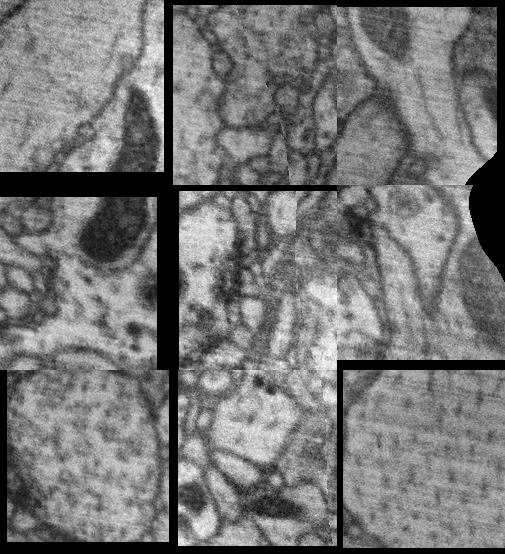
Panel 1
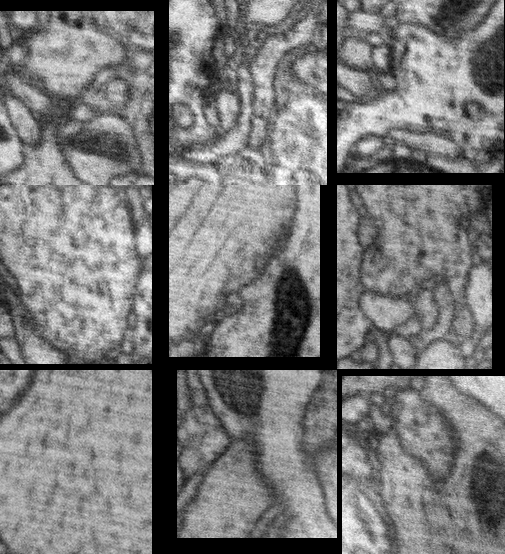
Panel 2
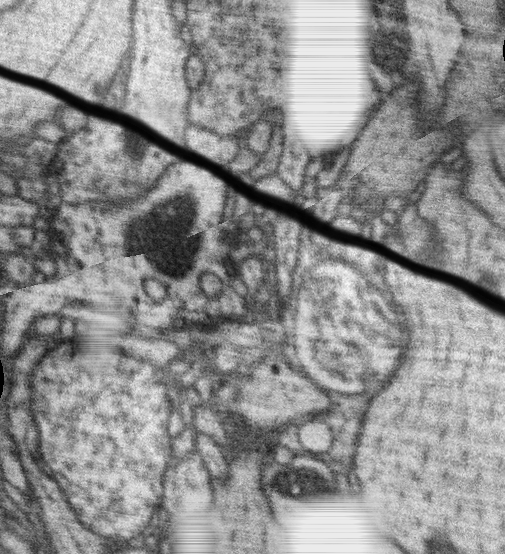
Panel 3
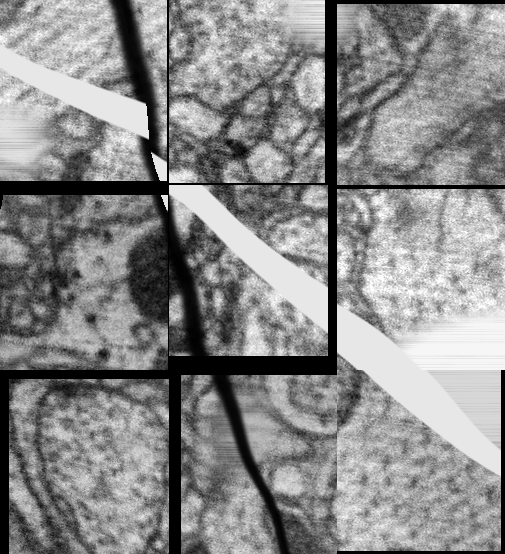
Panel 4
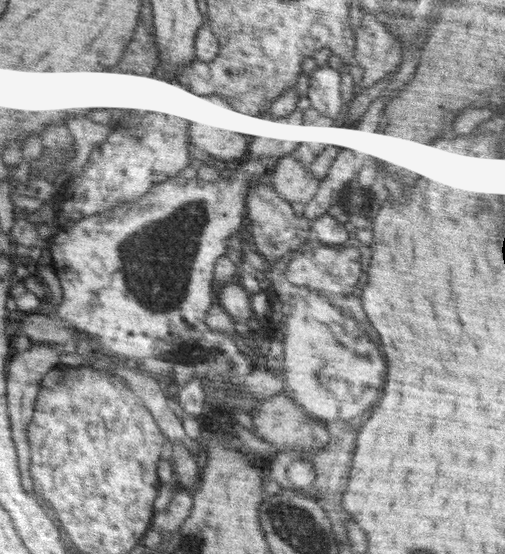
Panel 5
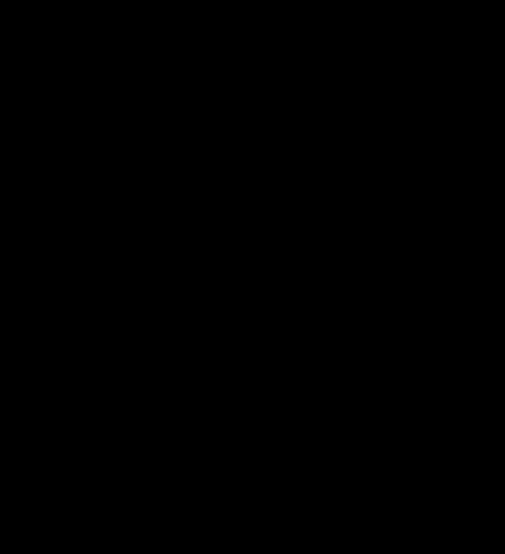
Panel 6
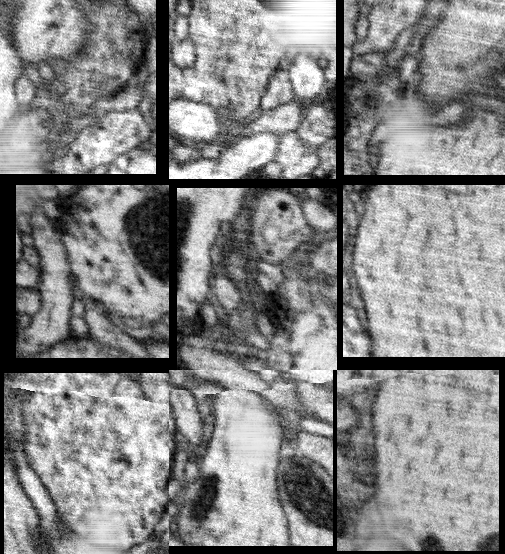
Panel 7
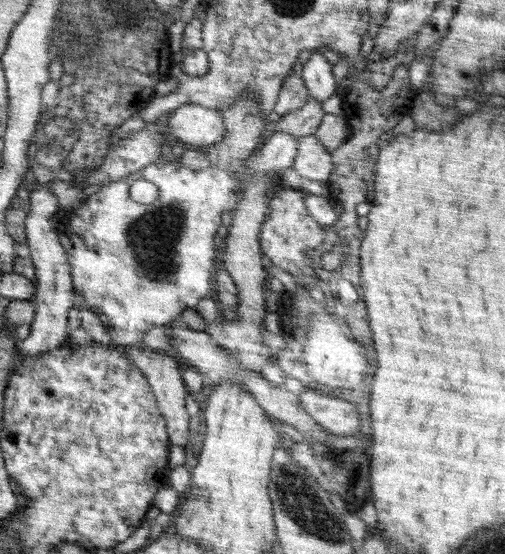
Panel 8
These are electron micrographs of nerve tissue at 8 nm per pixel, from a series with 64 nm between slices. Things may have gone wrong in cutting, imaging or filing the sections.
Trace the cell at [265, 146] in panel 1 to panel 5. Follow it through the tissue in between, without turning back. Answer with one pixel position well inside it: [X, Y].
[215, 136]

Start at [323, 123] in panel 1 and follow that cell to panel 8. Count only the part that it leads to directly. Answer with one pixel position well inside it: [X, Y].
[318, 75]

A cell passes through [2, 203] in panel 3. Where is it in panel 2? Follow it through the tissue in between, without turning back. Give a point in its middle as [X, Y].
[305, 305]

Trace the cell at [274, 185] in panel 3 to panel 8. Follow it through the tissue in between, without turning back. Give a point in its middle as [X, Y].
[313, 162]

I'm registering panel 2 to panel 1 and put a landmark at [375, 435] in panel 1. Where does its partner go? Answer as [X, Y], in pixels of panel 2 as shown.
[19, 456]

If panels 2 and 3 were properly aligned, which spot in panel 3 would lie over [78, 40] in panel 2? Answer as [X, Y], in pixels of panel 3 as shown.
[274, 384]

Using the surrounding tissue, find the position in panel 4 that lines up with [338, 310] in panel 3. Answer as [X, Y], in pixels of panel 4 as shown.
[287, 332]

